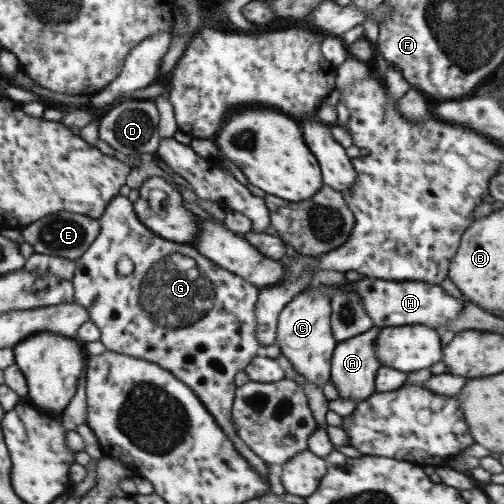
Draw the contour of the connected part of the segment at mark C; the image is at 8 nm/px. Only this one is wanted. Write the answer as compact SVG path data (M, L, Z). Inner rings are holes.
M302 292L285 304L278 313L276 342L280 353L293 365L295 372L321 388L330 378L330 362L336 340L330 329L330 300L325 294Z

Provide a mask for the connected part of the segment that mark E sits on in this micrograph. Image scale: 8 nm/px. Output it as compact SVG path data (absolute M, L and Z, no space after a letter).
M59 211L57 214L43 216L41 220L25 226L21 230L21 238L23 242L32 246L35 253L75 260L85 252L98 233L97 220L69 211Z

